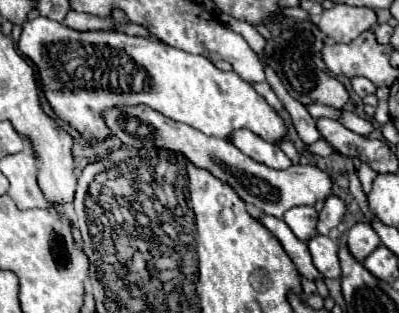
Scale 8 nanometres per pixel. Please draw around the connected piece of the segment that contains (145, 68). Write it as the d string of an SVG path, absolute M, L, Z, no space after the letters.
M36 16L36 18L28 20L28 22L22 26L22 36L20 36L18 48L20 48L20 52L22 52L26 58L32 60L32 64L34 64L34 68L36 68L36 72L38 72L38 78L40 78L40 86L42 86L42 90L44 90L44 96L46 96L46 100L50 102L50 106L54 108L54 112L56 112L66 124L70 124L72 128L76 128L86 140L104 140L104 138L110 136L110 130L108 130L108 126L106 126L104 120L102 120L102 110L112 108L112 106L116 106L116 104L120 104L120 106L146 104L146 106L154 108L156 112L160 112L160 114L164 114L164 116L168 116L168 118L172 118L172 120L176 120L176 122L184 122L184 124L188 124L188 126L200 130L202 134L214 136L214 138L226 138L226 140L230 140L230 136L232 136L234 130L246 128L246 130L254 132L256 136L260 136L262 140L266 140L266 142L270 142L270 144L280 144L280 142L286 140L286 132L288 132L288 130L286 130L286 124L284 124L282 116L280 116L280 114L278 114L278 112L252 88L252 84L244 82L236 72L222 72L222 70L218 70L218 68L216 68L208 58L204 58L204 56L188 54L188 52L178 50L178 48L172 48L172 46L168 46L168 44L164 44L164 42L160 42L160 40L156 40L156 38L152 40L152 38L128 36L128 34L112 32L112 30L76 32L76 30L72 30L72 28L66 28L64 24L60 24L60 22L56 22L56 20L50 20L50 18L46 18L46 16Z

